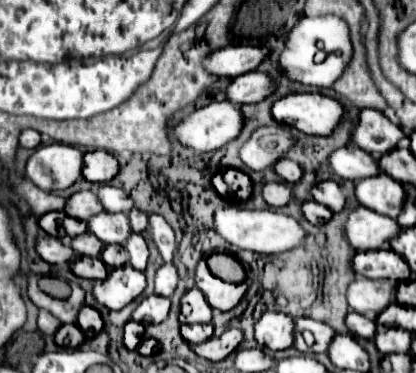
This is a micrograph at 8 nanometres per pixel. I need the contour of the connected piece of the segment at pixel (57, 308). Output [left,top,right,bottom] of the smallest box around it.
[28,274,84,324]

